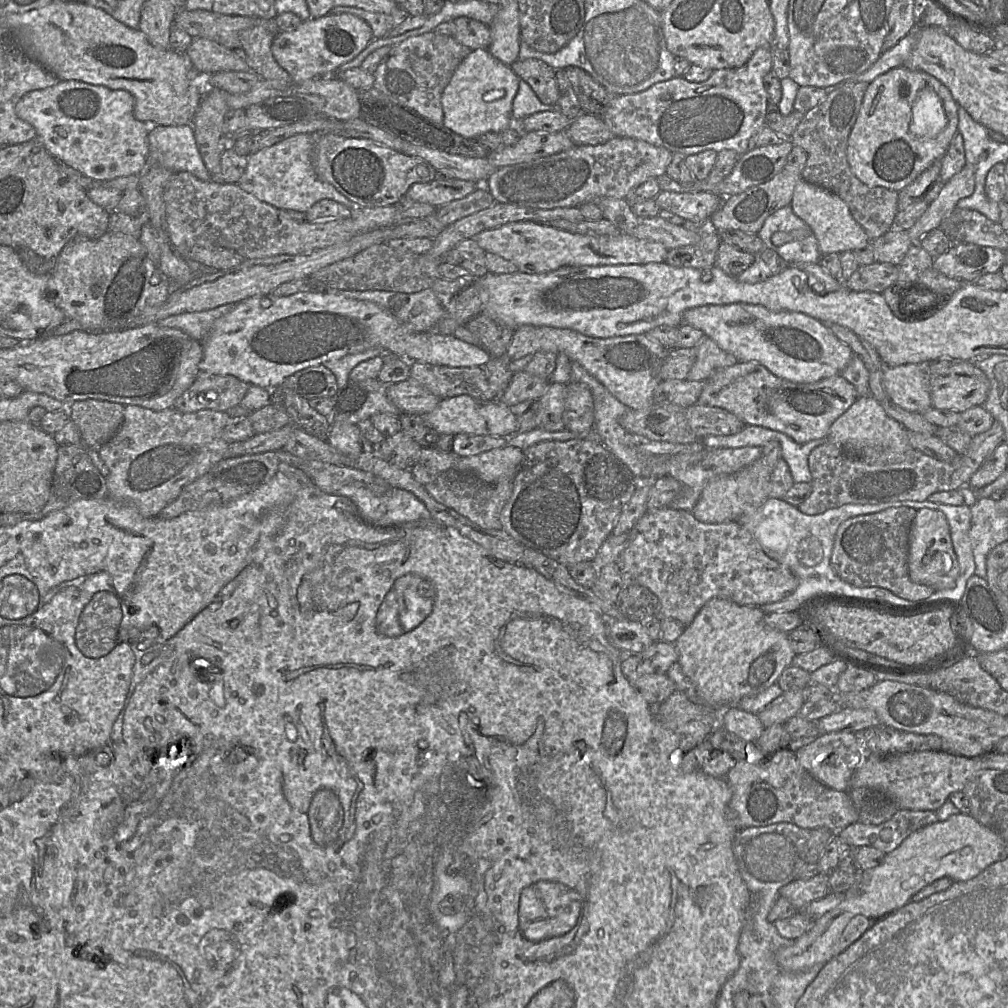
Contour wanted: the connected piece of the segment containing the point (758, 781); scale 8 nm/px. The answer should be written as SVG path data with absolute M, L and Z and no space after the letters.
M789 747L777 750L759 764L736 760L725 778L732 792L729 809L738 829L788 822L808 830L824 827L832 832L838 832L858 821L858 813L848 792L831 789L816 780L800 765Z

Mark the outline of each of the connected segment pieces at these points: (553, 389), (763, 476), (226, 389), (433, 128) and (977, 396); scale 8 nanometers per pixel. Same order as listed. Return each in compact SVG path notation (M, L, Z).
M550 383L544 394L533 401L536 428L548 432L565 429L562 414L564 411L567 384Z
M772 440L762 448L761 456L738 472L719 476L711 480L703 489L692 509L694 517L704 523L722 523L736 521L754 513L769 497L771 475L776 463L782 458L781 445Z
M200 372L192 385L176 399L173 408L184 413L227 411L239 405L249 387L250 384L233 375Z
M374 86L368 89L357 89L360 104L360 118L365 122L387 131L410 143L425 146L453 155L473 158L486 158L489 150L477 139L465 138L441 123L435 123L417 111L401 105Z
M958 361L941 373L930 373L932 407L962 413L987 400L990 381L973 361Z

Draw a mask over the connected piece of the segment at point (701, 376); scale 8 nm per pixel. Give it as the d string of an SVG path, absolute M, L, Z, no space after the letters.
M703 337L694 348L696 360L686 378L690 381L706 381L714 371L739 362L733 354L720 348L709 337Z

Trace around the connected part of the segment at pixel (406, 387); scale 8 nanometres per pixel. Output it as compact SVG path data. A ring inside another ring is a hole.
M410 378L400 383L389 384L387 397L400 413L414 415L425 415L433 411L441 400Z

